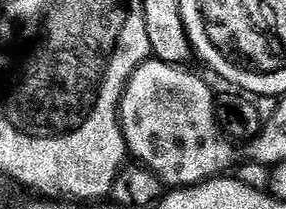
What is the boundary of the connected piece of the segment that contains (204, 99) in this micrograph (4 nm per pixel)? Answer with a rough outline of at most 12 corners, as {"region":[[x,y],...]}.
{"region":[[143,62],[120,100],[129,155],[168,188],[231,171],[214,93]]}

